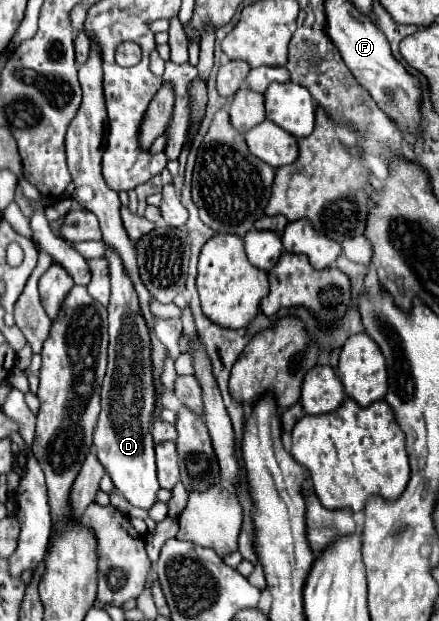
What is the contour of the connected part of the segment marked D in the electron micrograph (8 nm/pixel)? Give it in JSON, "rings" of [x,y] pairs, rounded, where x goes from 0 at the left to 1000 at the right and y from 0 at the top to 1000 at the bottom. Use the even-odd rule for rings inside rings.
{"rings":[[[239,393],[235,415],[248,422],[253,483],[248,483],[248,589],[230,628],[230,667],[212,699],[212,721],[248,760],[262,786],[317,818],[339,821],[358,805],[353,715],[344,686],[353,680],[353,615],[344,596],[344,541],[326,506],[317,506],[317,480],[280,435],[280,422],[253,396]]]}

